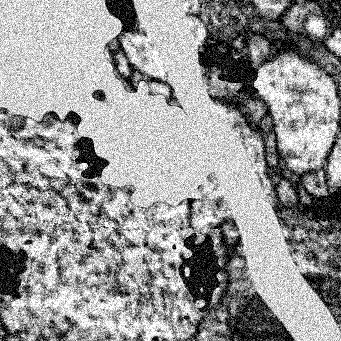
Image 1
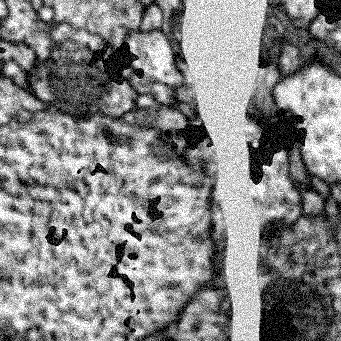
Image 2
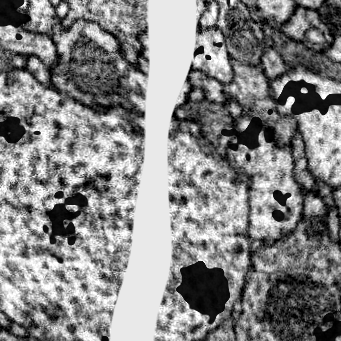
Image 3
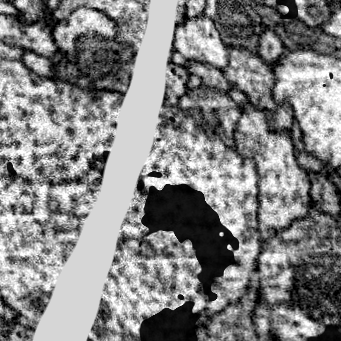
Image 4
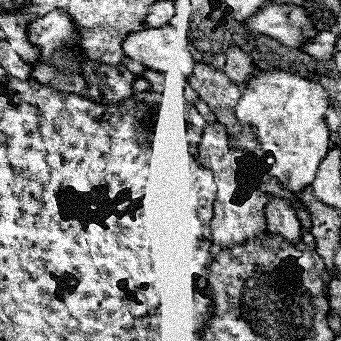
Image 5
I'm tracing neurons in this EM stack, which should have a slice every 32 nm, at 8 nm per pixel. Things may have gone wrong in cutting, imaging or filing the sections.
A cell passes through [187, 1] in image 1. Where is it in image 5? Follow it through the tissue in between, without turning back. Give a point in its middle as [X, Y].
[163, 10]

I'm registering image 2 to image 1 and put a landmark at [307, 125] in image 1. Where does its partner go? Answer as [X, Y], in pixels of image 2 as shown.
[332, 132]

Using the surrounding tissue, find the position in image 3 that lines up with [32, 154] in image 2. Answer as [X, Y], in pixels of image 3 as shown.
[39, 148]

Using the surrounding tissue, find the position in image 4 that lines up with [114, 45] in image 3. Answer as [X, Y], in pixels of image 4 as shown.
[121, 29]

